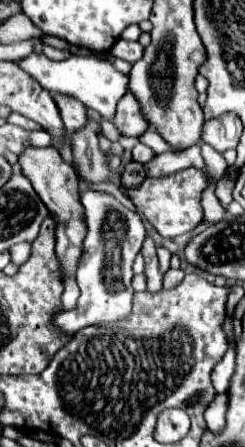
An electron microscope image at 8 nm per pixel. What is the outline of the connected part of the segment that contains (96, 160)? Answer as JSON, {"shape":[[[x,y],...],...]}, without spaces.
{"shape":[[[88,118],[88,124],[70,136],[74,168],[78,170],[78,176],[82,176],[88,182],[120,182],[120,176],[108,168],[106,158],[98,148],[98,132],[100,124]]]}

